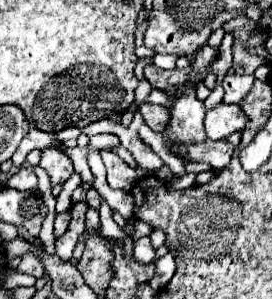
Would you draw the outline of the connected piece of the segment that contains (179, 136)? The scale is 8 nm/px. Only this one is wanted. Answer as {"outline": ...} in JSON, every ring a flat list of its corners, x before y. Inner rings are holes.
{"outline":[[184,90,180,98,176,98,176,106,170,110,170,122,164,130,164,136,174,142,194,144,204,142,204,104,196,98,194,90]]}

